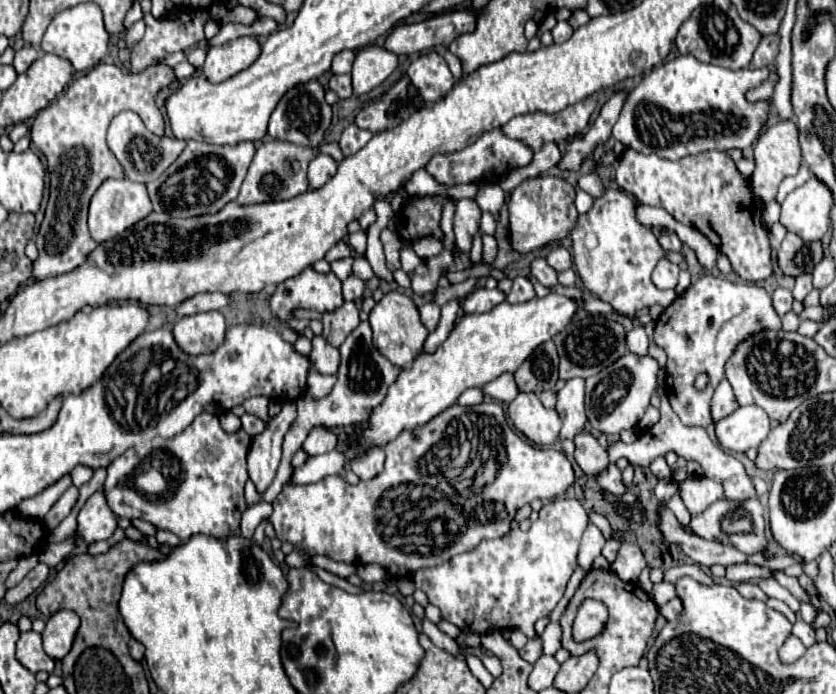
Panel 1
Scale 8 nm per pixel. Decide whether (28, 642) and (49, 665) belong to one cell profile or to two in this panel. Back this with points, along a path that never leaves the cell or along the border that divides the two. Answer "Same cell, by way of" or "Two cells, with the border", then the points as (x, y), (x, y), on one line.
Same cell, by way of (33, 656)

